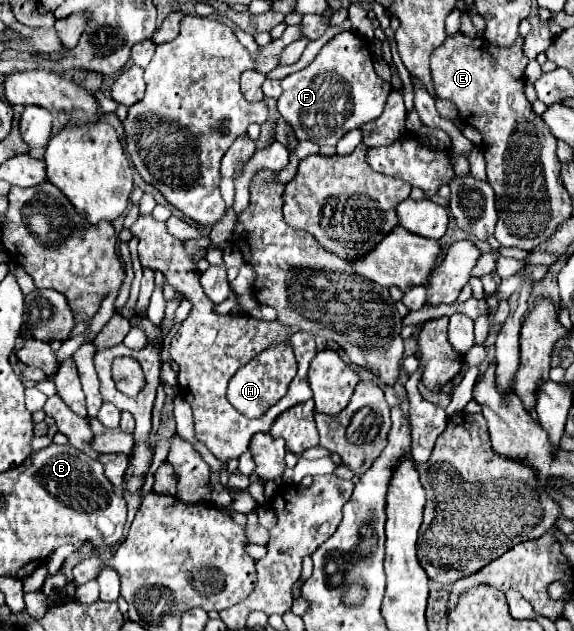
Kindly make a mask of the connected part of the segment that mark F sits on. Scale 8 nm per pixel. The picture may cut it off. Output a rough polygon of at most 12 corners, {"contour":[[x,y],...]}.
{"contour":[[336,34],[282,80],[298,140],[336,146],[384,112],[368,42]]}

